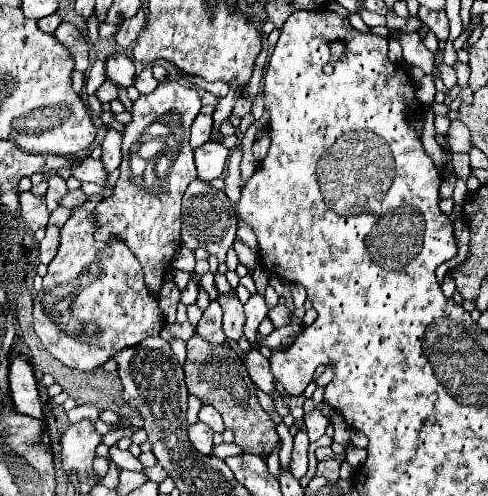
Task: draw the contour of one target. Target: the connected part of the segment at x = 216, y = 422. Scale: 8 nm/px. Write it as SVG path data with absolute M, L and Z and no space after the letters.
M203 404L201 410L199 410L199 420L209 424L213 428L213 432L223 432L225 426L223 426L223 420L219 416L219 412L211 406L211 404Z

